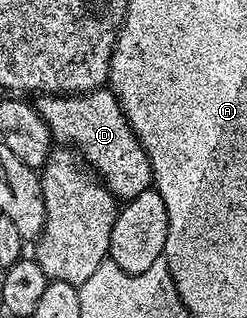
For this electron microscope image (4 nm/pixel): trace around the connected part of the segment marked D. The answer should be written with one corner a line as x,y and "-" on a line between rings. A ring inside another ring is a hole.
101,87
75,95
44,95
35,106
48,124
53,142
75,149
83,164
95,172
113,197
125,202
153,188
150,159
138,143
111,88

